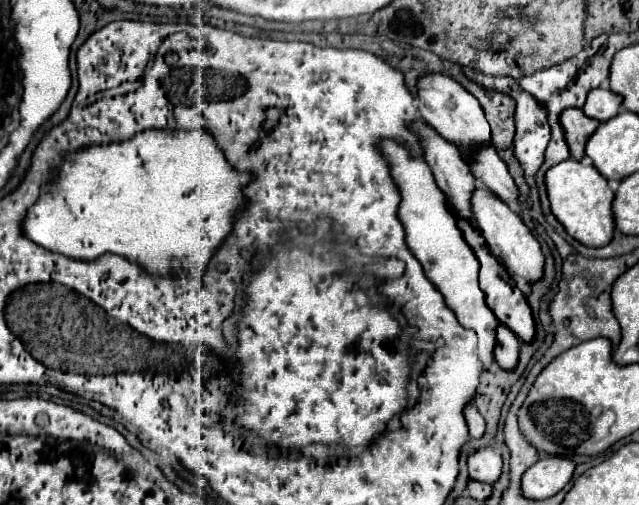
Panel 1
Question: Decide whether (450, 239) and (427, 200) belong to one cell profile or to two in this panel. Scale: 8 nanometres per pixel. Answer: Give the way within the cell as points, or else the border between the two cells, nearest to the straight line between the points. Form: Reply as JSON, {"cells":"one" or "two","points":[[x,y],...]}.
{"cells":"one","points":[[434,221]]}

